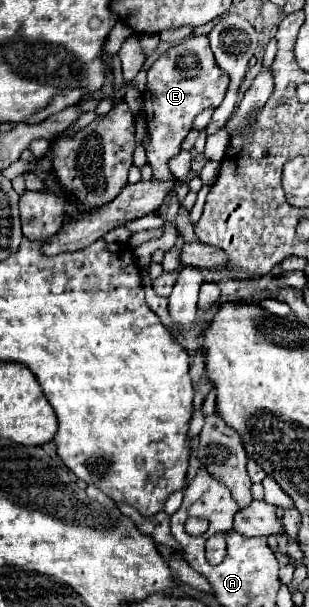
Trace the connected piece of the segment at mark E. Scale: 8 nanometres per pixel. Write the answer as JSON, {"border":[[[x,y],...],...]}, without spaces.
{"border":[[[206,36],[186,38],[152,64],[144,90],[144,114],[148,122],[146,160],[152,166],[152,180],[172,180],[172,170],[168,166],[170,158],[182,150],[180,144],[192,130],[194,118],[210,106],[220,106],[226,88],[228,76],[218,68],[218,64],[214,64],[214,54],[210,52]]]}

